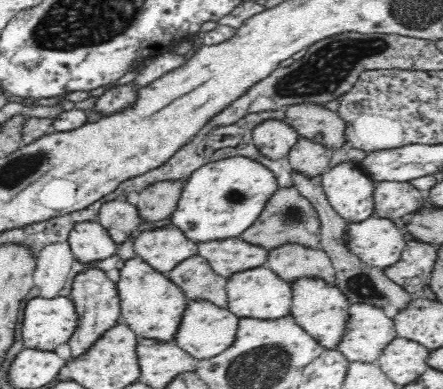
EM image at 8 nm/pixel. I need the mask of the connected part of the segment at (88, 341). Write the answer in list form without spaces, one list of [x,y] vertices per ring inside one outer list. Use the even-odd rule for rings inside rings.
[[[96,267],[88,268],[74,277],[70,299],[74,302],[78,314],[78,327],[69,340],[70,358],[82,357],[108,329],[121,322],[120,298],[116,284],[107,276],[107,273]]]

